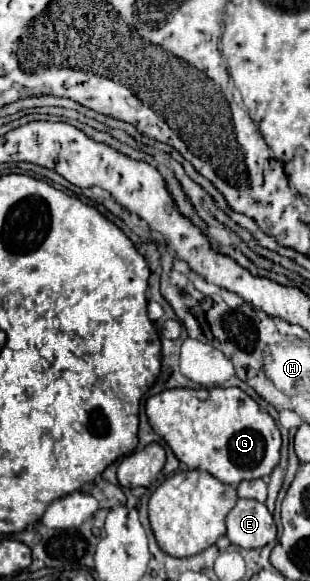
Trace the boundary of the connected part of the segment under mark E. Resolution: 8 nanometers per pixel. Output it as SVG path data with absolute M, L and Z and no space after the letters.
M237 500L227 514L227 538L239 548L263 548L277 536L277 526L265 504Z

